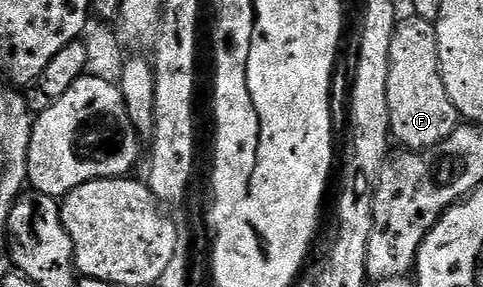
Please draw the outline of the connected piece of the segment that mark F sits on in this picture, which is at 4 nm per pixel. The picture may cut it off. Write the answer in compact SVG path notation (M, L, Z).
M408 16L395 27L393 48L389 48L389 116L392 139L416 152L441 144L461 124L459 109L445 92L434 22Z

